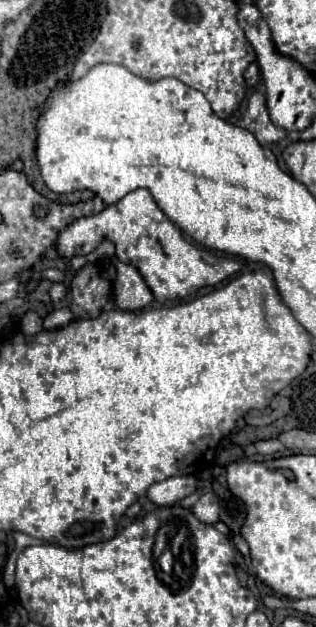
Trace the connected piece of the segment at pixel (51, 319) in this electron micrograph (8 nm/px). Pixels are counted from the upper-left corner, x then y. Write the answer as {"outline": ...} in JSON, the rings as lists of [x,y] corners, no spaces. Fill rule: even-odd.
{"outline":[[[62,307],[62,309],[54,309],[46,315],[44,319],[44,329],[56,329],[56,327],[64,327],[68,325],[70,321],[74,319],[72,311],[68,307]]]}

